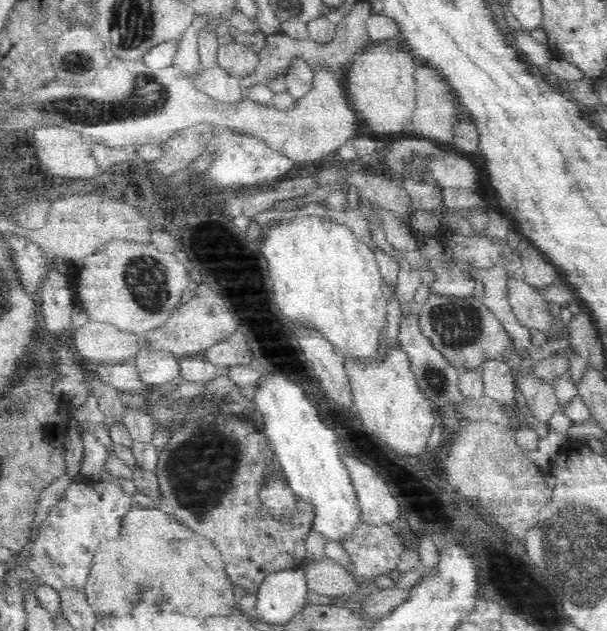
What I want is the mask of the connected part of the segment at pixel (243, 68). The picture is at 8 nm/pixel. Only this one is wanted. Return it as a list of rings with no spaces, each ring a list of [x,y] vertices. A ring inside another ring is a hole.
[[[229,41],[225,45],[219,45],[217,49],[217,66],[225,69],[231,76],[239,79],[251,75],[258,65],[258,53],[254,53],[249,45],[241,45],[237,41]]]

